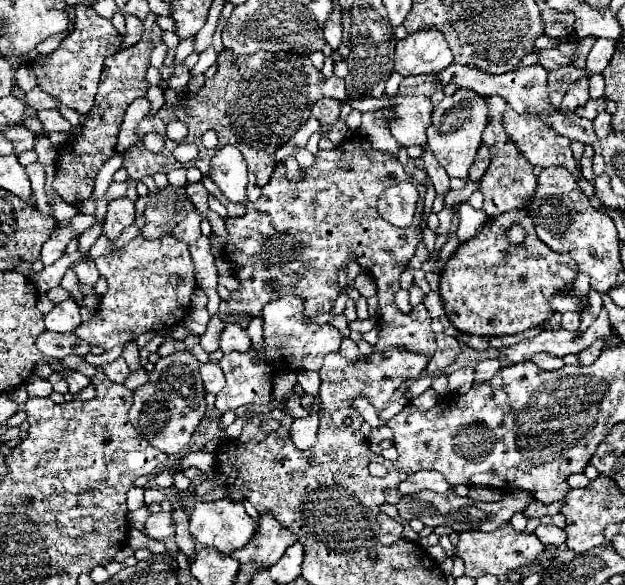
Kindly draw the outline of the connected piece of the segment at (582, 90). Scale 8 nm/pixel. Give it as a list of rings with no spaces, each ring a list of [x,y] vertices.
[[[581,77],[581,79],[577,79],[575,83],[569,85],[569,89],[563,97],[563,103],[561,103],[561,111],[573,113],[577,107],[585,105],[587,99],[589,99],[589,79]]]

